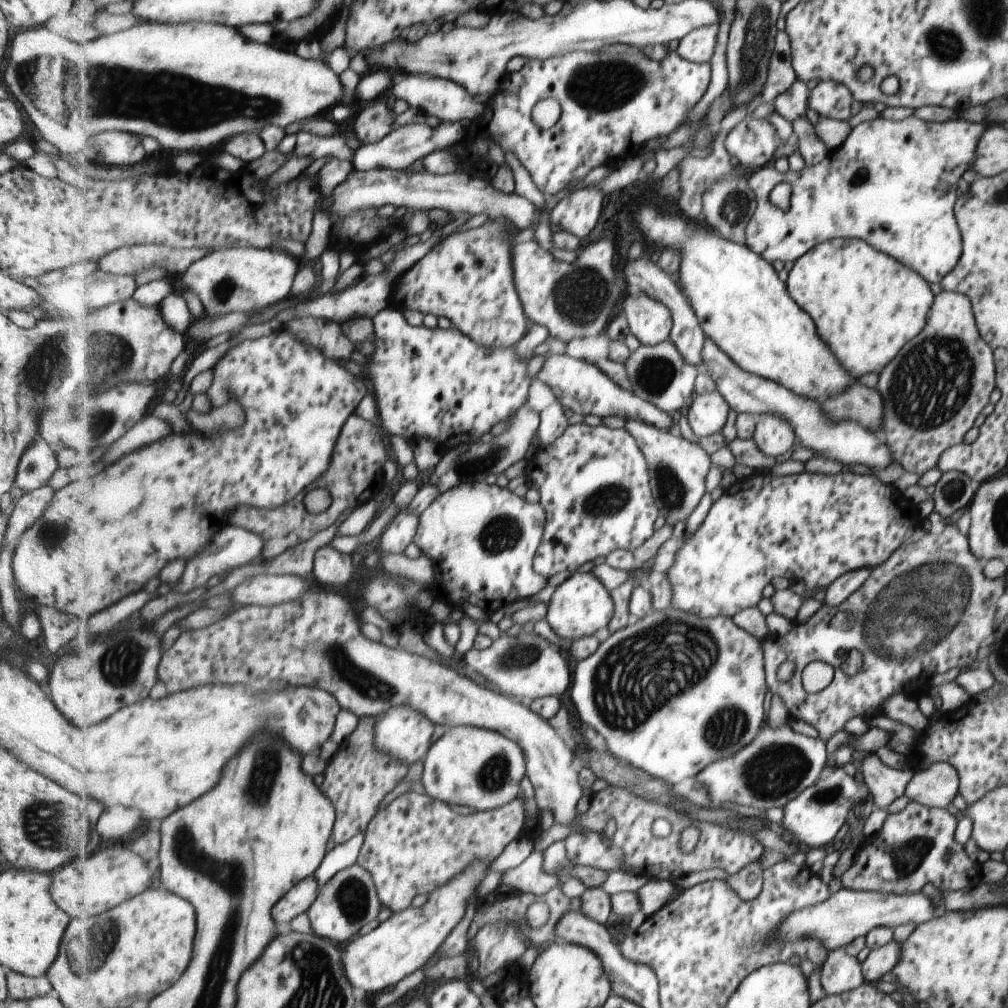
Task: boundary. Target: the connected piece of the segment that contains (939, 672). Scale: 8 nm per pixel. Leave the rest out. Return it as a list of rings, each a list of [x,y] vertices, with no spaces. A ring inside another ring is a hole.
[[[955,523],[943,526],[941,533],[921,533],[921,538],[914,543],[906,543],[890,554],[889,560],[875,567],[863,584],[854,590],[841,604],[830,607],[825,604],[803,624],[792,622],[791,630],[782,637],[773,637],[771,634],[761,640],[762,653],[765,655],[765,668],[769,672],[767,686],[772,694],[777,694],[788,710],[791,719],[803,720],[813,726],[818,737],[827,740],[835,732],[842,729],[845,721],[866,714],[873,713],[882,715],[880,704],[889,694],[903,692],[909,695],[912,690],[918,689],[920,694],[929,692],[932,684],[939,683],[947,676],[953,674],[955,666],[963,668],[967,666],[979,648],[979,642],[991,634],[993,628],[993,612],[995,612],[995,598],[1003,592],[1003,581],[1001,577],[995,580],[987,580],[981,574],[981,568],[977,564],[977,557],[969,552],[965,536],[955,528]],[[851,610],[855,617],[853,626],[849,630],[831,626],[831,618],[839,611]],[[858,650],[862,654],[862,665],[856,673],[851,676],[845,674],[841,666],[848,654]],[[788,660],[793,662],[794,673],[788,681],[779,681],[775,678],[775,670],[781,662]],[[811,661],[821,661],[833,667],[834,673],[831,682],[815,694],[803,692],[800,682],[800,672],[806,664]]]

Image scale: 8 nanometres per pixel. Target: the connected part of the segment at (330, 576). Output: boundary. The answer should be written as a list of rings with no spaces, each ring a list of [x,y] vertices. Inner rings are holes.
[[[328,544],[316,550],[313,561],[314,578],[331,584],[331,586],[345,586],[353,574],[356,566],[351,564],[351,554],[344,554]]]

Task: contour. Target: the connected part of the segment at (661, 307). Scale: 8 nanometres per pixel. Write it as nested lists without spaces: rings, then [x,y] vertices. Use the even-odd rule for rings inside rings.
[[[629,291],[622,313],[628,318],[632,334],[645,346],[664,343],[674,329],[671,309],[647,292]]]

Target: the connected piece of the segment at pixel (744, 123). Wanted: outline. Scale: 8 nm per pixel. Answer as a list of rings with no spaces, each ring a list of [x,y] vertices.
[[[746,117],[729,132],[724,145],[729,154],[737,158],[740,167],[749,173],[771,163],[771,154],[778,145],[778,139],[774,128],[765,119]]]

